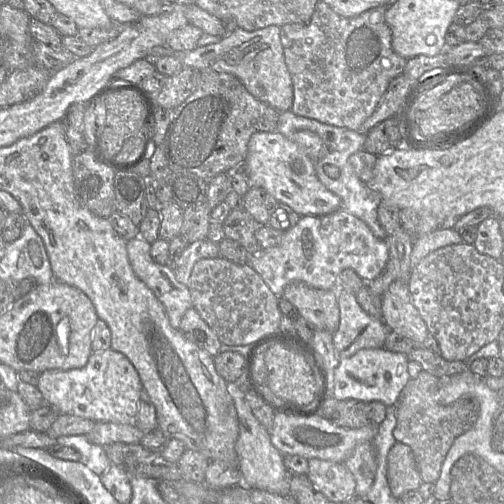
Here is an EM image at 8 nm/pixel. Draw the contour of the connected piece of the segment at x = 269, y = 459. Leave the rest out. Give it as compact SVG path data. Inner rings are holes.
M234 382L227 383L227 391L231 395L237 412L239 421L239 435L235 444L238 458L238 471L241 482L248 487L264 490L278 495L289 495L291 475L301 475L290 473L284 465L283 454L278 451L271 443L269 431L264 428L256 417L252 414L250 407L244 400L244 391L241 391Z

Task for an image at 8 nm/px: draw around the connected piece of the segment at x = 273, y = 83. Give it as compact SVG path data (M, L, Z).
M240 27L231 34L221 37L218 43L197 47L191 51L174 51L167 45L151 50L148 58L174 56L184 66L199 70L225 72L237 77L256 99L270 105L279 112L291 110L294 102L294 88L281 42L281 27L268 27L247 31Z

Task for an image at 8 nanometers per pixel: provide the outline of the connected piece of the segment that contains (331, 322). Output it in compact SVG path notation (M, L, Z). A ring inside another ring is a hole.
M302 282L288 284L282 295L315 330L333 334L339 327L337 290L321 290Z

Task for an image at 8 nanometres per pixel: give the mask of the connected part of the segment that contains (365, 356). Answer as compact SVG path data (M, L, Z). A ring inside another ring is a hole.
M384 347L359 350L340 360L337 368L330 372L331 397L337 400L355 399L364 403L379 401L386 407L396 406L403 388L410 380L408 362L407 355L388 351Z

